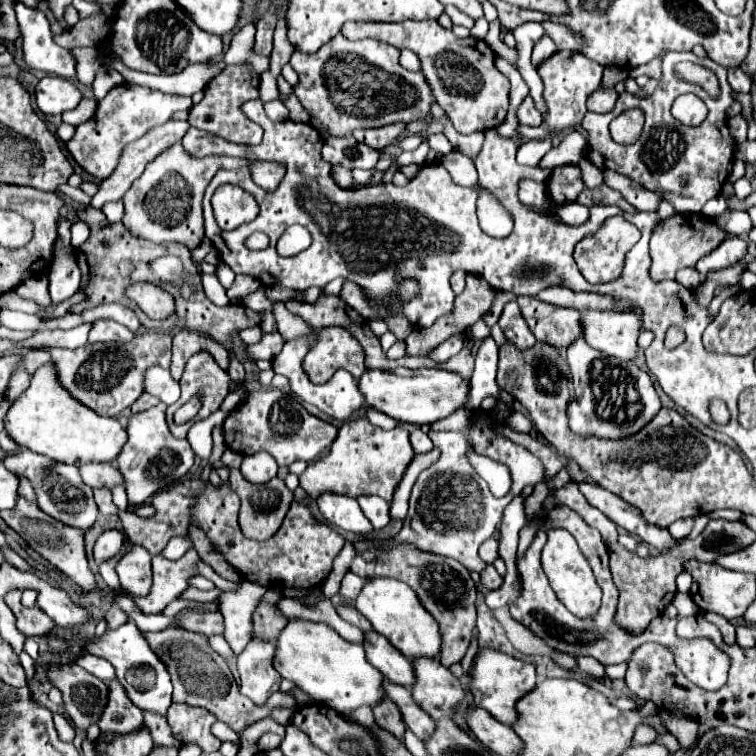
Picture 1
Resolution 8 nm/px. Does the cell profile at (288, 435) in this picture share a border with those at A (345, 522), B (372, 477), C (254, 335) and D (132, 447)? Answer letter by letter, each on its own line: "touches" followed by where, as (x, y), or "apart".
A: apart
B: touches (327, 449)
C: apart
D: apart

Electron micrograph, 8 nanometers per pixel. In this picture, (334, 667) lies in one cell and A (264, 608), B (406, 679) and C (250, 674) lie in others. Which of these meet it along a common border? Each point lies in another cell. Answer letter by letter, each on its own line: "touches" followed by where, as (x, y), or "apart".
A: touches (281, 629)
B: touches (370, 663)
C: touches (272, 660)

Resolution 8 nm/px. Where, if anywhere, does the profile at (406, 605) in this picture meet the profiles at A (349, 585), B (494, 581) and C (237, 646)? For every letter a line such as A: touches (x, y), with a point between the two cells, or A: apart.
A: touches (360, 589)
B: apart
C: apart

